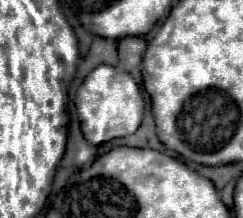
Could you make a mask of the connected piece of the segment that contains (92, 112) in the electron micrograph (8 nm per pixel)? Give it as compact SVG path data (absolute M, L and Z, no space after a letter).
M99 65L95 67L79 87L75 95L75 107L81 121L81 131L91 145L101 145L105 141L133 135L143 119L145 101L135 79L121 67Z

